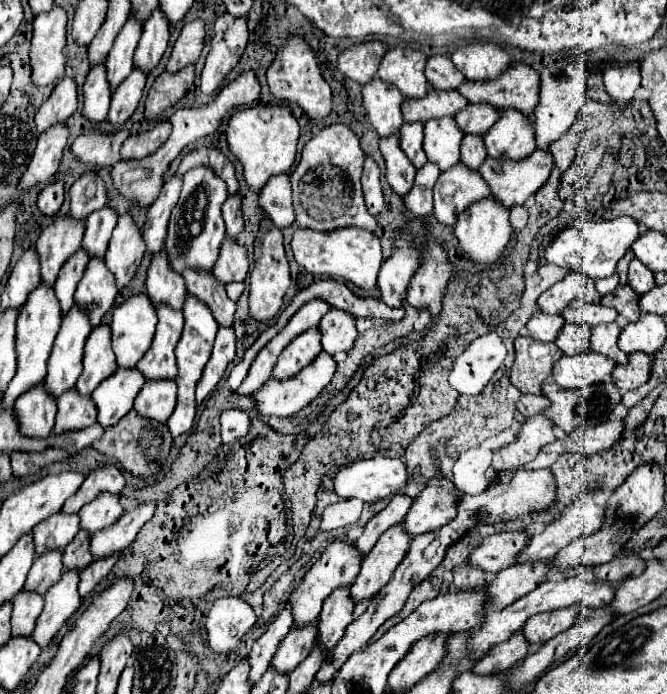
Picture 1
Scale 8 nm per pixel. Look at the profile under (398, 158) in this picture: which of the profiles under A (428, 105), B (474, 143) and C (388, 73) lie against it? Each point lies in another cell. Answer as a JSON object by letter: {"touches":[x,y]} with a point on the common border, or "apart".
{"A":"apart","B":"apart","C":"apart"}

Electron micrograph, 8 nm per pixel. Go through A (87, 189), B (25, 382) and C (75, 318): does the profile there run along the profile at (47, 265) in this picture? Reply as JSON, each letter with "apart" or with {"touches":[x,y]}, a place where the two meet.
{"A":{"touches":[76,218]},"B":{"touches":[46,284]},"C":"apart"}

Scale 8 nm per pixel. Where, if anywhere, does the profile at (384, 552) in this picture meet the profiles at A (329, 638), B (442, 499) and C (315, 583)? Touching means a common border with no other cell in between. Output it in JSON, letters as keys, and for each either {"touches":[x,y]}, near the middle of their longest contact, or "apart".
{"A":{"touches":[350,597]},"B":{"touches":[406,531]},"C":{"touches":[357,574]}}

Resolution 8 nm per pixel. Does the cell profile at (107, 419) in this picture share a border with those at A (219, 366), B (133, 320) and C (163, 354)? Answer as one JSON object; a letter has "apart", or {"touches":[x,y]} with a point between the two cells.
{"A":"apart","B":{"touches":[127,368]},"C":{"touches":[141,373]}}

